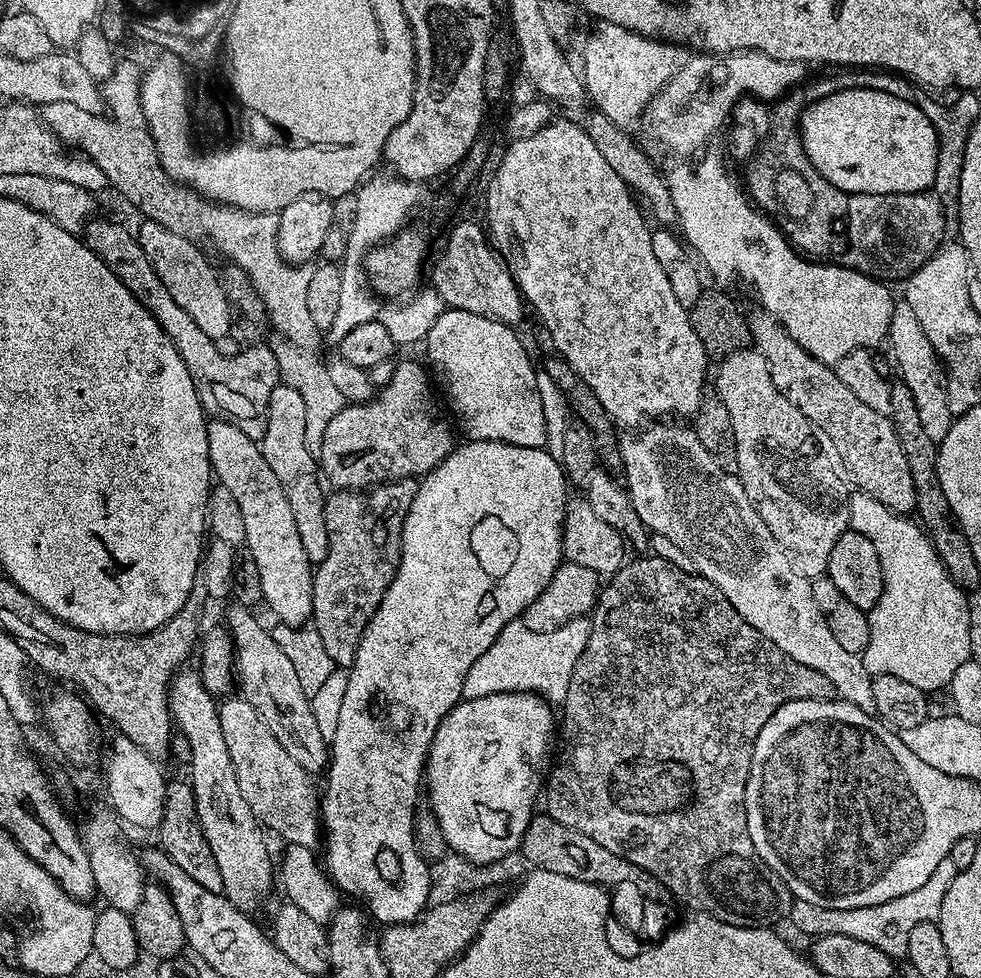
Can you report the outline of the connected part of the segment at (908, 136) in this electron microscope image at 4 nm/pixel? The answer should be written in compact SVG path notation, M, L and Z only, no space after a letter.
M835 92L821 100L813 100L800 115L800 127L798 129L802 138L802 146L810 158L810 162L826 178L826 182L842 188L860 188L860 192L908 192L908 188L916 188L919 192L928 192L935 182L935 167L938 166L939 143L934 142L932 128L928 128L928 120L916 112L916 108L909 104L900 104L893 96L880 96L880 92Z

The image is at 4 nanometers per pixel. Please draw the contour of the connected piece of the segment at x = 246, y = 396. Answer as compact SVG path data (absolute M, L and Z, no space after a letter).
M93 218L89 220L82 233L82 239L110 270L154 314L158 326L166 330L166 338L174 342L174 350L186 362L186 370L190 370L190 378L194 378L194 386L200 395L200 402L204 406L205 413L213 417L228 420L246 438L259 442L266 434L266 414L270 406L270 394L274 394L274 386L281 383L280 371L278 370L278 358L275 351L269 348L256 348L257 346L245 347L237 356L227 356L217 351L214 340L211 340L198 327L198 322L174 302L174 297L170 295L170 290L166 290L162 278L150 266L150 258L142 250L142 246L136 241L135 235L127 232L120 224L115 224L112 220L100 220Z

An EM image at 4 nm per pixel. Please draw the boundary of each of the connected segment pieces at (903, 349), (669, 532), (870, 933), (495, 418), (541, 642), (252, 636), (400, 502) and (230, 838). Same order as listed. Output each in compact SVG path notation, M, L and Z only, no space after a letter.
M897 302L894 306L886 344L887 347L892 347L890 356L899 379L910 390L914 398L914 406L918 406L918 418L922 422L922 427L926 429L928 437L940 445L946 438L954 419L948 397L948 373L944 371L944 365L934 346L930 346L930 338L926 338L926 330L922 330L917 315L914 314L914 310L910 310L908 304Z
M652 422L647 426L641 427L639 430L633 431L631 434L625 435L628 437L621 442L620 460L624 463L625 480L623 480L623 483L626 485L627 494L632 500L632 512L642 521L649 533L670 538L670 542L674 542L683 552L690 554L690 562L694 562L696 572L706 577L714 586L718 586L718 590L722 590L722 594L726 594L730 606L734 606L734 610L738 610L738 614L742 614L742 618L746 618L746 622L750 622L750 626L754 626L754 630L758 630L758 634L770 638L770 642L774 642L774 646L778 646L778 650L790 654L790 658L794 658L794 662L802 662L802 666L810 666L810 670L822 670L822 674L826 674L826 678L830 678L830 682L834 682L834 690L839 699L846 701L848 704L858 706L858 710L875 713L876 707L874 706L872 677L868 675L863 659L857 653L845 650L834 639L834 634L831 632L830 626L826 626L826 618L822 618L822 610L818 610L818 602L814 602L812 581L807 580L804 576L799 576L793 570L792 564L788 560L788 553L782 550L782 546L776 541L774 534L770 534L770 526L766 526L766 522L762 522L758 510L754 510L754 506L742 486L740 477L736 475L735 471L723 468L712 457L710 450L706 450L706 446L702 446L702 442L698 442L698 434L695 430L691 427L683 428L680 424L683 423Z
M950 859L938 862L938 870L930 874L930 882L926 886L918 886L911 894L902 894L902 898L890 898L890 902L882 902L878 906L858 906L850 910L834 910L830 906L814 906L814 902L793 899L790 921L808 938L825 936L826 934L846 934L850 938L858 938L862 942L870 942L878 950L884 950L893 958L904 958L908 955L910 932L914 926L931 920L939 921L942 910L942 898L946 898L946 890L950 890L950 882L954 882L958 869Z
M445 307L444 312L438 318L438 322L434 322L434 326L430 326L430 334L426 341L429 360L427 360L427 363L431 365L434 372L434 367L436 367L436 372L440 375L440 380L444 383L445 390L448 391L448 400L452 403L452 408L456 411L456 416L460 419L460 424L464 427L465 437L468 440L497 440L514 446L543 448L546 445L546 418L542 418L542 402L538 398L538 390L536 389L537 369L535 367L532 368L532 360L528 357L528 352L524 349L523 342L516 337L516 332L517 329L515 327L490 318L482 318L482 314L470 314L466 310Z
M581 618L566 622L558 630L550 630L550 634L534 634L534 630L526 630L523 619L510 621L490 650L470 666L463 699L486 698L486 694L503 692L535 692L549 702L563 702L570 686L570 674L582 650L586 650L589 627L589 621Z
M235 602L229 603L228 606L226 632L234 649L234 676L238 681L238 688L240 684L241 690L244 691L241 692L242 698L250 702L250 706L253 706L254 710L258 712L262 722L266 723L270 734L274 734L274 738L278 738L282 750L286 750L286 754L290 754L290 758L294 758L294 762L298 762L298 766L302 766L302 770L306 770L309 774L323 773L327 769L330 759L330 744L324 740L321 731L318 730L312 701L302 690L302 685L298 683L294 665L286 659L286 653L279 648L278 642L274 642L271 631L267 627L264 629L256 621L257 613L253 609Z
M402 478L391 480L389 484L377 484L376 487L367 490L336 490L324 501L330 550L326 550L326 558L314 568L314 602L310 624L315 628L318 638L322 638L326 654L330 654L337 669L347 670L356 661L362 634L370 618L374 618L390 582L396 577L400 565L402 530L406 514L410 514L410 502L414 502L414 494L418 494L417 481L413 478Z
M185 666L172 678L172 687L168 689L168 708L172 711L172 719L178 732L186 735L191 745L193 760L190 765L190 783L194 790L194 802L198 806L198 822L202 826L202 834L206 834L206 842L210 842L210 850L214 858L218 858L218 870L222 870L223 895L236 908L243 912L255 913L255 908L264 900L264 892L274 888L274 860L268 857L268 844L264 841L265 829L256 815L246 806L246 798L238 790L238 778L234 774L234 762L230 762L230 750L226 750L226 738L222 738L220 712L217 701L211 692L206 690L199 671L195 667Z

